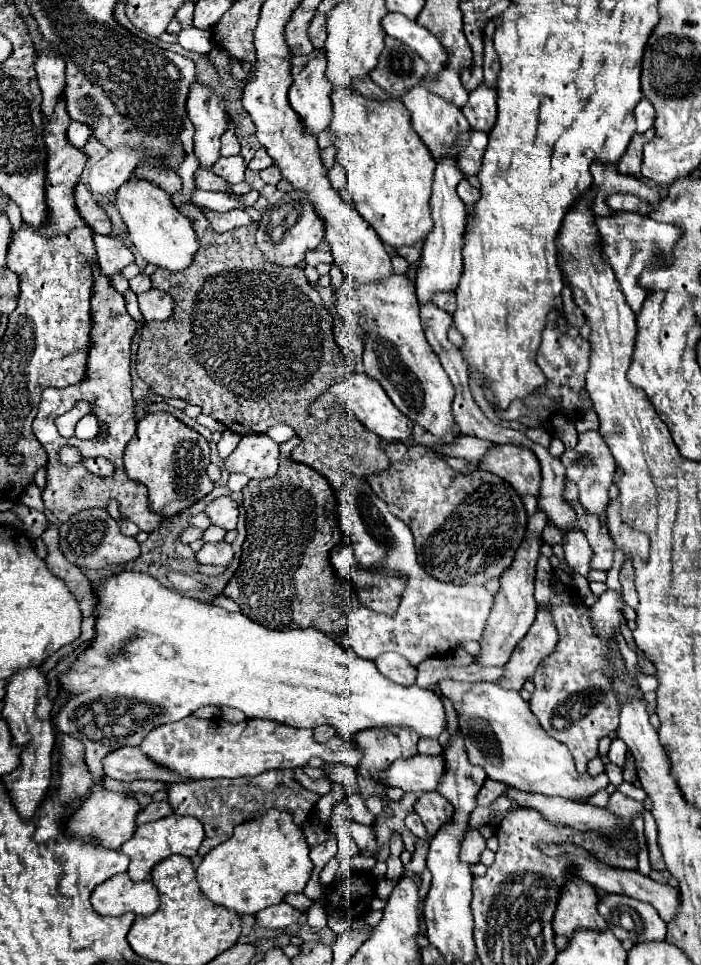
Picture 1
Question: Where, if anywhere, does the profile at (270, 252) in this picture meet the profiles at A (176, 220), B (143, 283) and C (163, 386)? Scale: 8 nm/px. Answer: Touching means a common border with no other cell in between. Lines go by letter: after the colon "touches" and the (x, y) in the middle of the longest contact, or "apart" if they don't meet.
A: apart
B: apart
C: touches (264, 255)

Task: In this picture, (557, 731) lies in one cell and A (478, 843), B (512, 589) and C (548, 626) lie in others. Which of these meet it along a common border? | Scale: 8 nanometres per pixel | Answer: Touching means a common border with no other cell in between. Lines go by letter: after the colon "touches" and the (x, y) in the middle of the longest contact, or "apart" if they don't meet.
A: apart
B: touches (534, 581)
C: touches (558, 636)

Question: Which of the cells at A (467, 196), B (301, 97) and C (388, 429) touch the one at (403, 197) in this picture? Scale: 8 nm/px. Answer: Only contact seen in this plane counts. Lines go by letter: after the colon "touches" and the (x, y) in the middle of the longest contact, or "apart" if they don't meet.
A: apart
B: touches (331, 109)
C: apart

